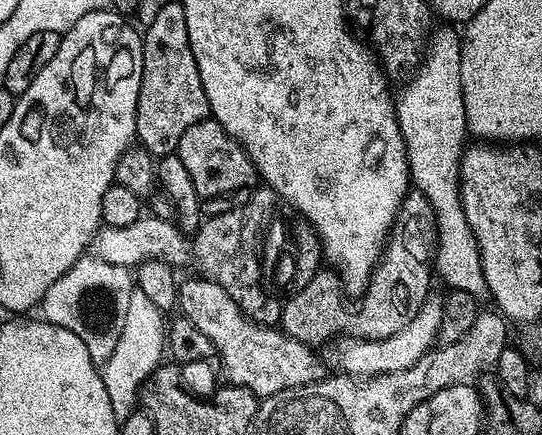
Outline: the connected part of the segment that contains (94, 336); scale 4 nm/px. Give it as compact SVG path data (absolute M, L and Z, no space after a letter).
M83 256L55 284L51 284L39 307L40 317L79 336L91 360L103 364L111 352L115 352L134 288L135 278L130 267L107 264L107 260Z

